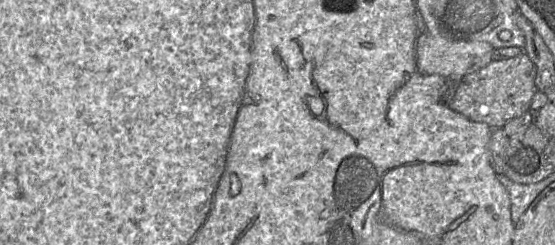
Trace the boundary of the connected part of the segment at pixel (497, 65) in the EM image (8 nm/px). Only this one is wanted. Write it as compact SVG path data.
M521 54L505 60L493 60L487 66L466 75L459 84L449 107L471 121L483 122L492 129L522 116L530 109L535 85L535 66L529 56Z

